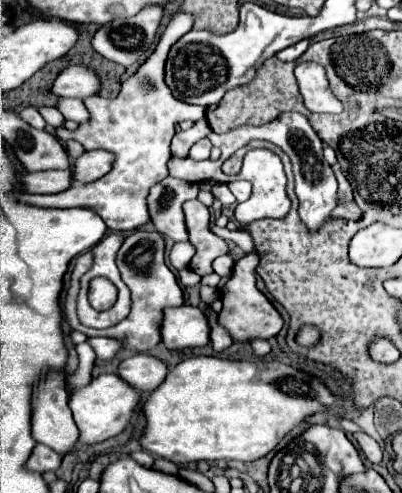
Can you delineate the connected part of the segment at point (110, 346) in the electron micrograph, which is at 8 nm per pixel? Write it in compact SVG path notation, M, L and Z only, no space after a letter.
M91 337L87 343L93 347L97 361L111 361L111 357L121 349L121 341L107 339L107 337Z

